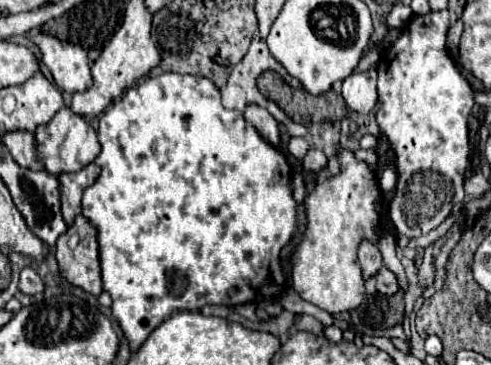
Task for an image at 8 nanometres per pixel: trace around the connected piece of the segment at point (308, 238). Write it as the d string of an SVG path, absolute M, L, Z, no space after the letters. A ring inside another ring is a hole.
M338 147L340 173L318 183L306 197L306 233L292 257L292 287L304 299L328 313L352 311L364 301L364 279L358 265L358 245L364 237L378 237L376 225L382 211L382 191L376 169Z

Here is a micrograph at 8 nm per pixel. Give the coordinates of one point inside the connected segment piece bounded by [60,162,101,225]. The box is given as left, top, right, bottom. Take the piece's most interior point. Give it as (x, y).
(72, 185)

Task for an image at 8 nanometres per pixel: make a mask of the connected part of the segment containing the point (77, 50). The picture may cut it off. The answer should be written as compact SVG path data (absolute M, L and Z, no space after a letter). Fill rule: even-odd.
M34 33L30 37L42 51L42 61L54 77L54 83L68 93L92 87L92 75L86 51L78 45L62 43L50 35Z

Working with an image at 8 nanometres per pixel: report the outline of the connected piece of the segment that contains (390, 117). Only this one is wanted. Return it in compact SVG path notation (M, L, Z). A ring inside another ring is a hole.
M442 9L442 11L428 11L426 15L412 15L410 23L406 25L404 33L400 35L400 39L396 41L390 49L381 56L378 64L378 99L380 99L380 109L376 113L376 121L380 125L380 131L388 137L394 153L396 153L396 163L398 163L398 185L396 185L396 195L390 203L390 217L392 217L392 223L396 225L398 233L400 235L406 235L406 237L420 237L420 235L426 235L430 233L434 227L438 227L452 211L452 205L456 205L458 201L464 199L464 189L462 189L462 183L464 183L464 171L466 171L466 165L468 165L468 115L470 115L470 109L474 105L474 93L470 89L470 83L464 79L464 75L454 67L452 59L448 57L446 53L446 35L448 35L448 27L450 27L450 17L448 17L448 9Z

